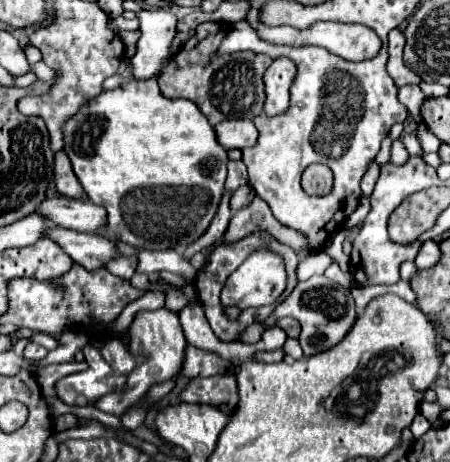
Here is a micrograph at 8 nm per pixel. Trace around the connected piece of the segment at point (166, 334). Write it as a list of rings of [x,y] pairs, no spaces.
[[[159,308],[159,310],[143,310],[135,316],[135,320],[129,326],[129,348],[133,350],[133,354],[145,354],[147,362],[143,362],[141,366],[137,366],[133,370],[133,374],[129,374],[123,390],[117,392],[109,392],[103,398],[97,400],[97,408],[113,414],[113,416],[121,416],[131,404],[135,404],[137,400],[141,400],[141,396],[157,382],[169,380],[173,378],[183,362],[183,350],[187,346],[187,340],[183,336],[183,328],[179,322],[179,316],[167,308]]]

